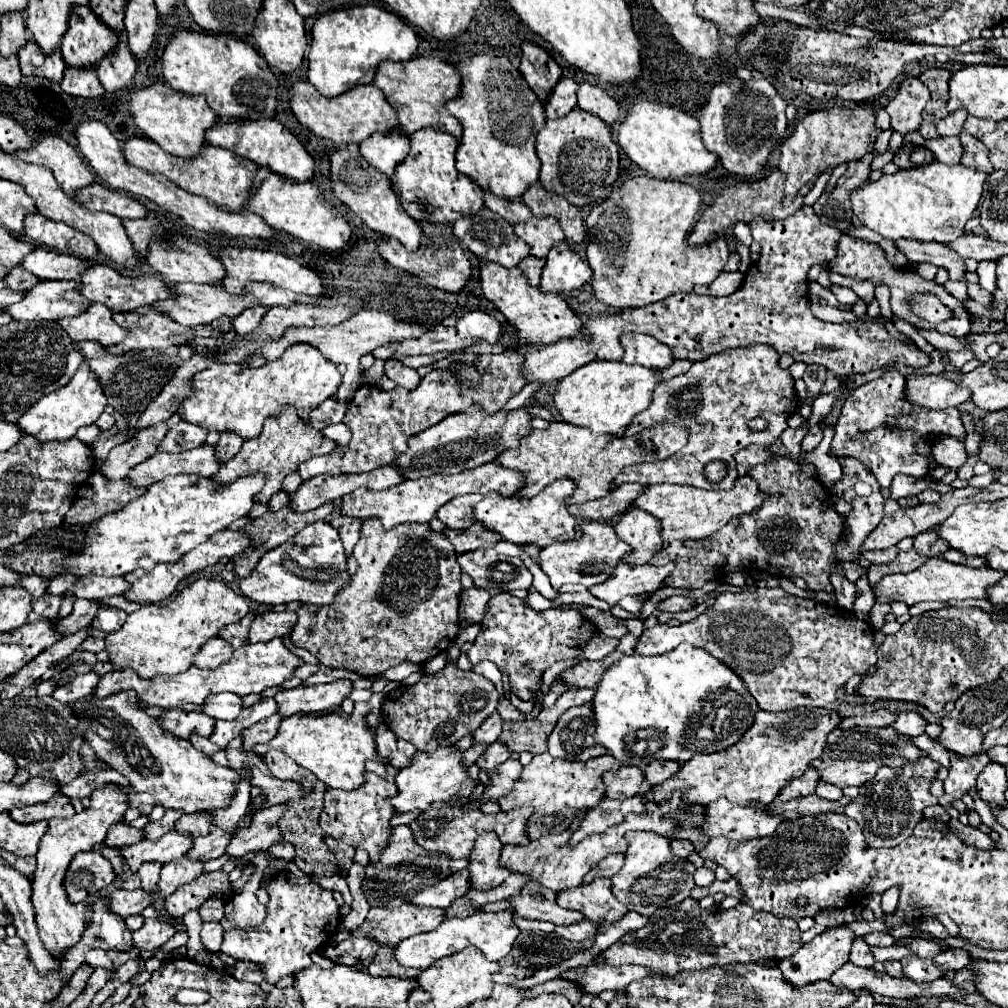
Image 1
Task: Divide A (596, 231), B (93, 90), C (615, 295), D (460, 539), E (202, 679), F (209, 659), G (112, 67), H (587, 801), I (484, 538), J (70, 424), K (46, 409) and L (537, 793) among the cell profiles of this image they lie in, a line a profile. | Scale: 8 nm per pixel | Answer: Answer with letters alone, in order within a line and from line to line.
A C
B
D I
E
F
G
H L
J K

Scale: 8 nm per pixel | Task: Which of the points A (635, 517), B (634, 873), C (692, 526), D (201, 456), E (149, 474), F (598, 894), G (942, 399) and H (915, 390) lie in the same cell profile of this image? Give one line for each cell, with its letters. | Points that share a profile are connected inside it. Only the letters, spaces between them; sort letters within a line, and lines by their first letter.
A
B
C
D E
F
G H

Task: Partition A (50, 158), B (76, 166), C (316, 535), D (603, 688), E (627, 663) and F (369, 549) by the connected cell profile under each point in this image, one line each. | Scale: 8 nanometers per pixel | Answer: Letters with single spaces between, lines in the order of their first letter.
A B
C
D E
F

